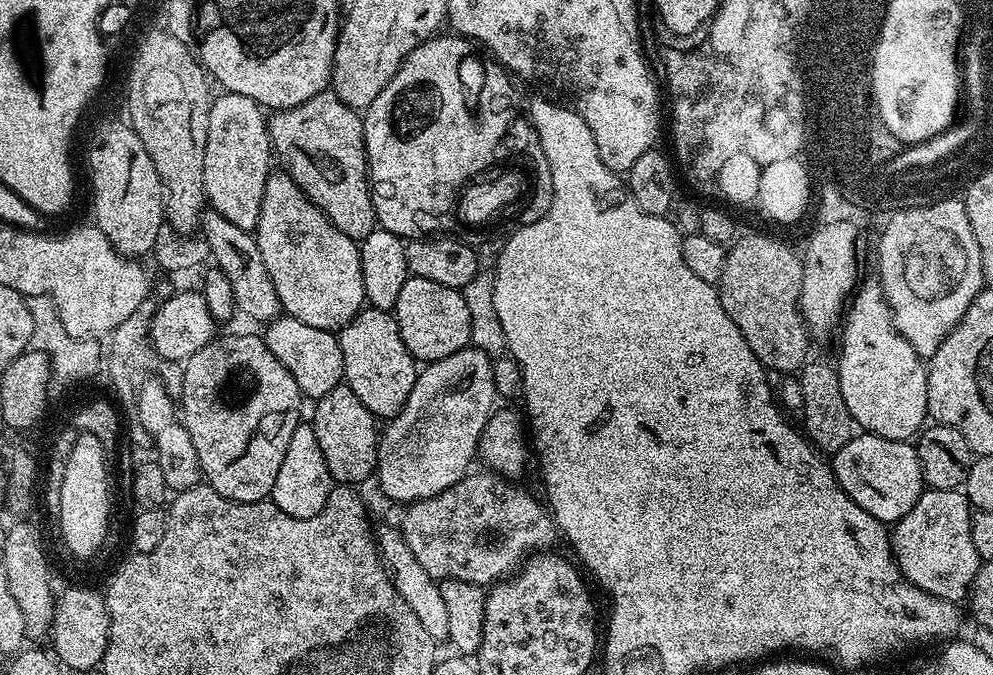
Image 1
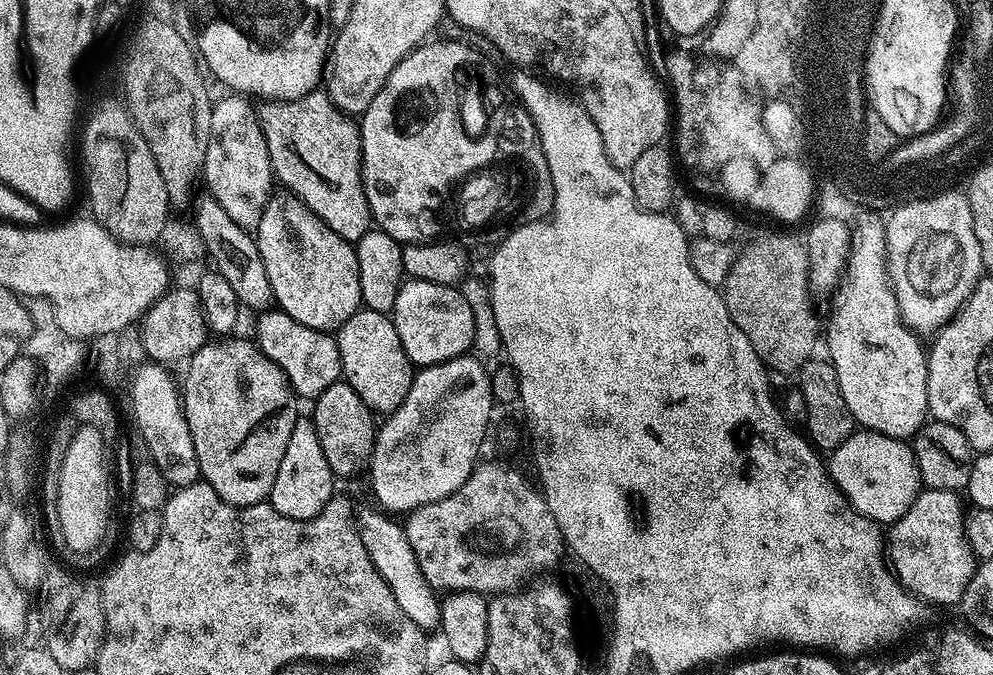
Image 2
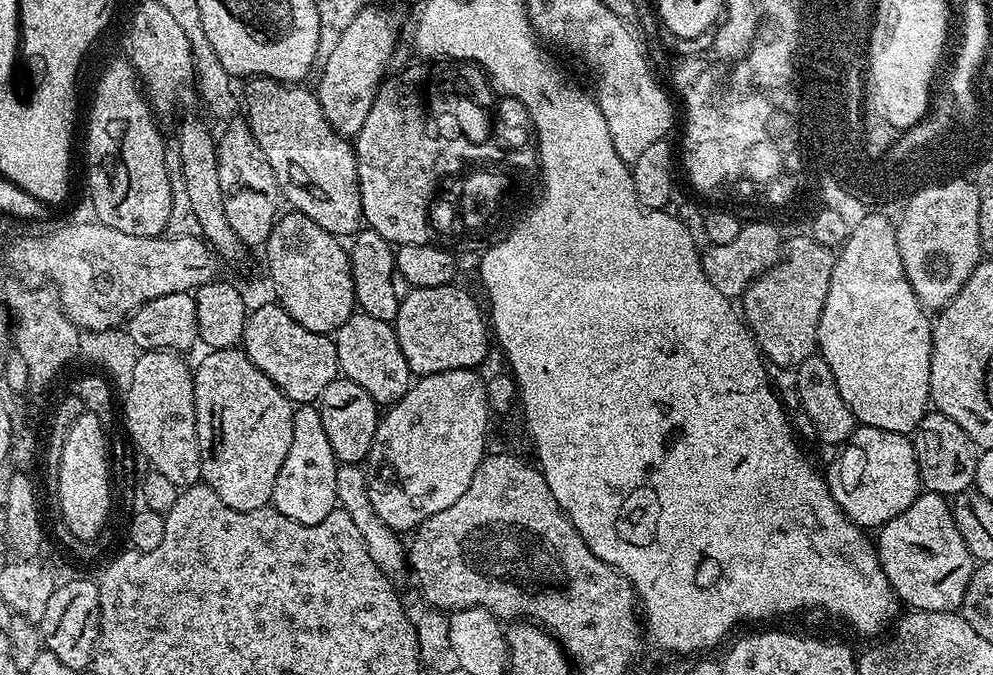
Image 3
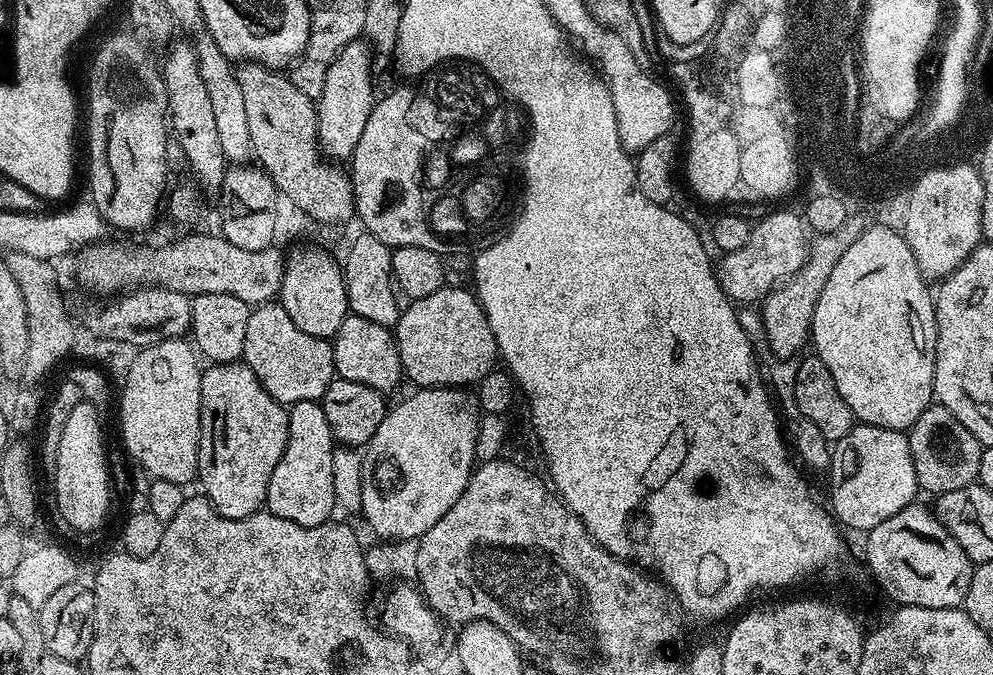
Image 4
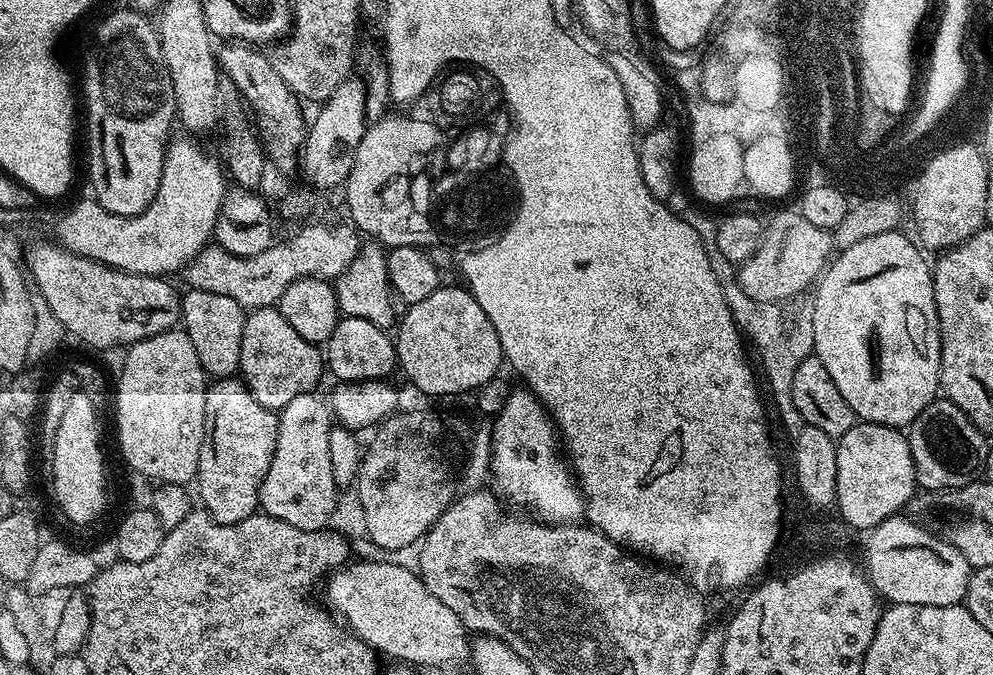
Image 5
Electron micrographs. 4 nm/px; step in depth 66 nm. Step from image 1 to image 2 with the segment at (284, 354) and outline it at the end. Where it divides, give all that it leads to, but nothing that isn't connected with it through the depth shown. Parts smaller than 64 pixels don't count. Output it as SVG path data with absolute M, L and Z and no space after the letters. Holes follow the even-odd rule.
M264 310L257 316L260 317L256 320L255 343L266 354L266 358L270 358L270 362L277 364L286 374L297 397L321 396L329 386L341 379L338 342L333 333L319 332L310 326L302 326L302 322L294 322L290 314L279 310Z

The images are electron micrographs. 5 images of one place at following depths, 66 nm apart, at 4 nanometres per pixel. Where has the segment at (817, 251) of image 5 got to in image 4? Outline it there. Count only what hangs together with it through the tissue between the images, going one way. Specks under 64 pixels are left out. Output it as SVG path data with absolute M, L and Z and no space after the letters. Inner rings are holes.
M772 212L769 216L762 217L757 224L751 225L746 246L723 253L718 261L717 276L719 284L733 303L759 303L803 267L807 260L810 236L804 233L805 225L802 220L801 224L792 212Z

